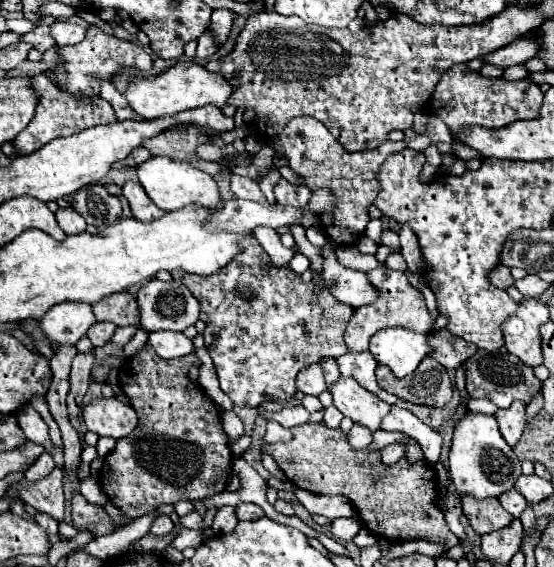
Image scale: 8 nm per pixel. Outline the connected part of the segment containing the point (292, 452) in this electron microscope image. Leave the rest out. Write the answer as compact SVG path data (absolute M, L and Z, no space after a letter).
M324 422L294 426L292 432L292 442L268 444L262 452L276 460L296 488L324 496L342 494L350 498L362 524L378 538L392 542L428 540L444 544L446 548L460 544L436 504L436 474L426 462L408 464L408 460L402 458L398 464L386 466L380 460L380 450L354 450L340 428L328 428Z

